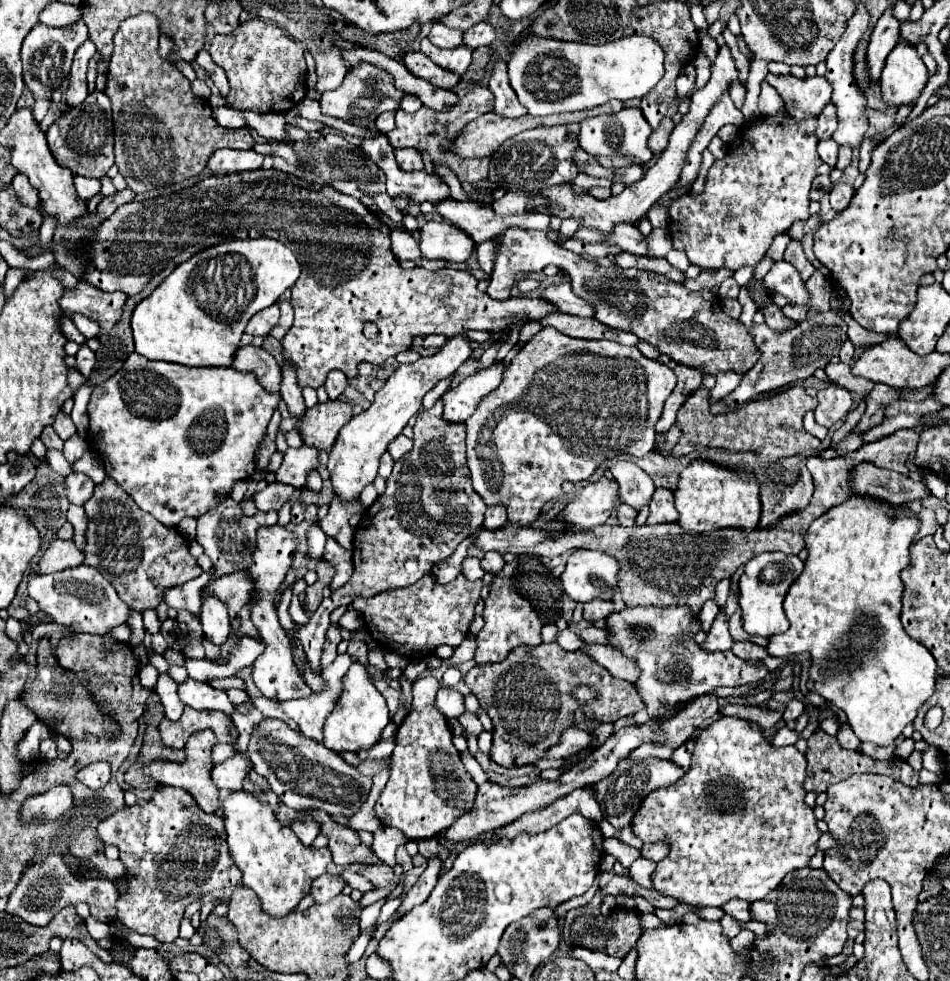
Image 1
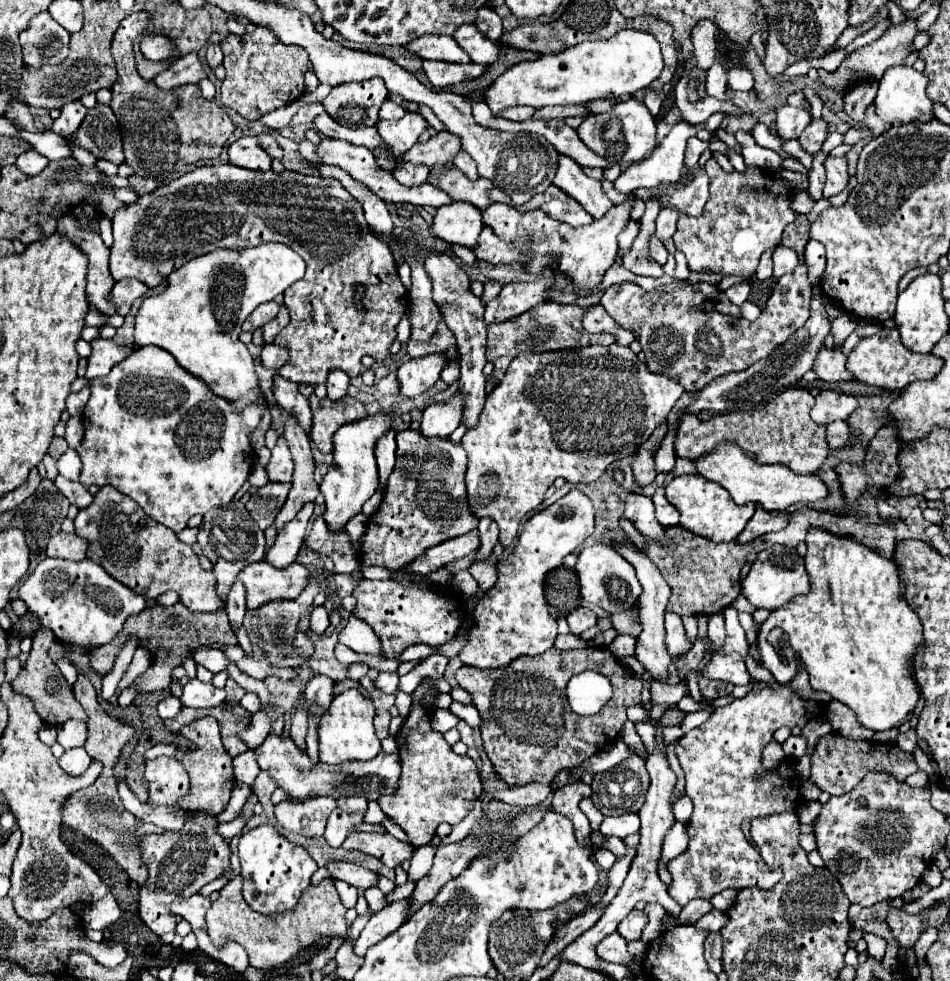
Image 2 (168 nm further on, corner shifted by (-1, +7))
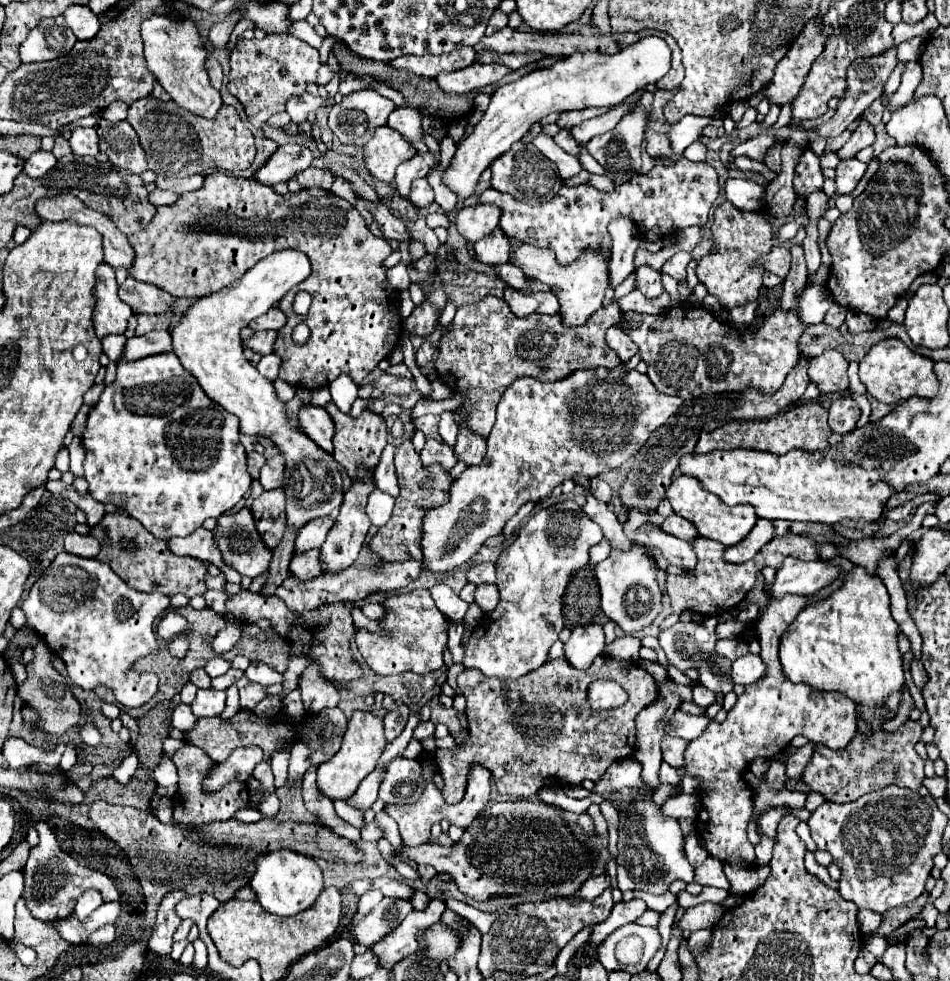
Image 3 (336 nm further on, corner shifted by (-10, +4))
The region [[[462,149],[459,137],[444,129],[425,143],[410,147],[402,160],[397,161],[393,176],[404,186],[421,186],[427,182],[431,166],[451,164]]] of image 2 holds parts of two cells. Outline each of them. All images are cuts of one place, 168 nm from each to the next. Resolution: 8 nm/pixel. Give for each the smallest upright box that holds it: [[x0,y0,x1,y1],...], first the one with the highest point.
[[402,130,462,165],[394,161,430,186]]

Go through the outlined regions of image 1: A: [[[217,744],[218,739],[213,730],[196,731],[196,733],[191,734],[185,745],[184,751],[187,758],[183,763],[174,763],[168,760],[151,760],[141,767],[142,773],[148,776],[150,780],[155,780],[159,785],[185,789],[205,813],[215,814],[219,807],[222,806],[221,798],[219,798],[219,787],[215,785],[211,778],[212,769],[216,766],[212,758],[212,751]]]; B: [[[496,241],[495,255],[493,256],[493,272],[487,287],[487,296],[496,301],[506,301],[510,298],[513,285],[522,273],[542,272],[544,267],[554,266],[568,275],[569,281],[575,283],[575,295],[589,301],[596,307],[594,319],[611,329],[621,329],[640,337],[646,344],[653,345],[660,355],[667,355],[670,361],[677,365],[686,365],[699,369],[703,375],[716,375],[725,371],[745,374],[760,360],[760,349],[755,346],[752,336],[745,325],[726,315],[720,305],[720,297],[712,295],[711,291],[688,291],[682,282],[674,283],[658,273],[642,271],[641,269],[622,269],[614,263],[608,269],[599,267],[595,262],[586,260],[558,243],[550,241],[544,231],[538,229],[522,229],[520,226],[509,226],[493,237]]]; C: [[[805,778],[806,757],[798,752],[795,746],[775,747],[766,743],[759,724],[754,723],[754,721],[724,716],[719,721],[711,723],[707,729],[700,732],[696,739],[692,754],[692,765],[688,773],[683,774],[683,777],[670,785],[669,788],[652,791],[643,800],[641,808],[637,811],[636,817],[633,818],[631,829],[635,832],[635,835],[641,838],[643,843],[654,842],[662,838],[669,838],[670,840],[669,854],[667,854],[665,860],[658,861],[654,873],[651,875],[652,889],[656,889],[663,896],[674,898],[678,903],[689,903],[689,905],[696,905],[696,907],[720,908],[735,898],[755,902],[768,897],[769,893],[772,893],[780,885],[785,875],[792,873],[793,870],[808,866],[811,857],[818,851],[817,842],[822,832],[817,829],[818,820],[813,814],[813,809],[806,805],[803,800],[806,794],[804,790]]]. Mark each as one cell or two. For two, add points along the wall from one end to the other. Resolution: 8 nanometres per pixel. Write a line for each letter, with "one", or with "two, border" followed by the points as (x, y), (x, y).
A: one
B: one
C: one

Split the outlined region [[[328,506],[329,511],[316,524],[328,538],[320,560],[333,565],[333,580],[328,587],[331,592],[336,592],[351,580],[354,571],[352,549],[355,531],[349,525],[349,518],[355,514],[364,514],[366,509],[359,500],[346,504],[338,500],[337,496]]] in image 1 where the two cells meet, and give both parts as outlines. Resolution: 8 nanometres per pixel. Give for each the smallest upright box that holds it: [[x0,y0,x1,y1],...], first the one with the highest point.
[[316,496,364,552],[320,538,354,592]]

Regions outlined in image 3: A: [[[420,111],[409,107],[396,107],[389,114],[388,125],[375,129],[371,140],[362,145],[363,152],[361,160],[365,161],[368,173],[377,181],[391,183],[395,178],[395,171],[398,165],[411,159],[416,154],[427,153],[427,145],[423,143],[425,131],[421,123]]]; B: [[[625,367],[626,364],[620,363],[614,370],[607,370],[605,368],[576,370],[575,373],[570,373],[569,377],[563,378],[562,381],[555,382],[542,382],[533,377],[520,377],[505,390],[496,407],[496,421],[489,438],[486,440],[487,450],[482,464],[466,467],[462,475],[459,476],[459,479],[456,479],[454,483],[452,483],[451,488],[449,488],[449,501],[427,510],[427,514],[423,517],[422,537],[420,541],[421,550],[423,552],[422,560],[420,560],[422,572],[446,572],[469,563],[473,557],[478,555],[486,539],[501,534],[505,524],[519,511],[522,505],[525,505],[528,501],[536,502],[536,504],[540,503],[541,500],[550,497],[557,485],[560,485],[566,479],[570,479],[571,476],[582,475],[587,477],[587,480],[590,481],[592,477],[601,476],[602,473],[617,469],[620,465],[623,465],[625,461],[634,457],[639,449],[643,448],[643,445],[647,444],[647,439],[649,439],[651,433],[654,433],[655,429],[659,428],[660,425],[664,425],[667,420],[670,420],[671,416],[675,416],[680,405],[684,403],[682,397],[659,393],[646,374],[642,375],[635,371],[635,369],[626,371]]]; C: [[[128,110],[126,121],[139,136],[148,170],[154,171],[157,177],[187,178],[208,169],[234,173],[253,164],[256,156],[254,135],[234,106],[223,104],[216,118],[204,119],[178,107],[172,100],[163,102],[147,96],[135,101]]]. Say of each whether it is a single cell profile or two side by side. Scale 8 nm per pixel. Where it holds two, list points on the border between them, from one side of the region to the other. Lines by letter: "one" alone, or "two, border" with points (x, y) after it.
A: two, border (387, 125), (409, 142), (414, 147), (416, 153)
B: one
C: one

